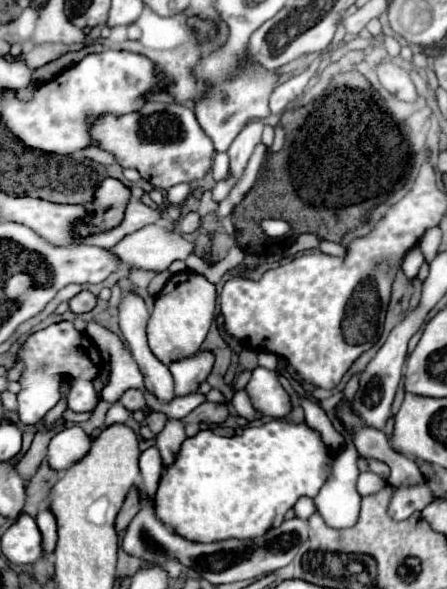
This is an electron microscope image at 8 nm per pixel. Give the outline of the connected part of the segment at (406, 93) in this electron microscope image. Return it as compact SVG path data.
M378 64L376 74L378 74L380 84L382 84L390 94L394 94L398 100L414 102L414 100L418 98L416 88L414 88L414 84L412 84L408 72L406 72L402 66L396 66L396 64L390 64L390 66Z

